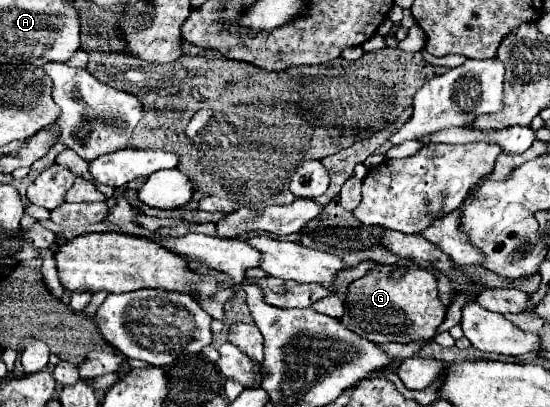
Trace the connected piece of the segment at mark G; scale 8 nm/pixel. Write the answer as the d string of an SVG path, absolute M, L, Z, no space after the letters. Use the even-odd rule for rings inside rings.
M400 260L396 264L382 264L348 286L342 324L370 342L406 344L418 338L432 338L444 316L446 306L438 298L436 278L408 260Z

